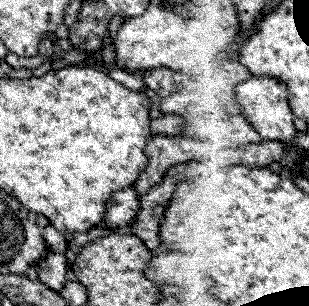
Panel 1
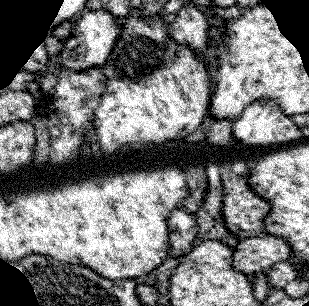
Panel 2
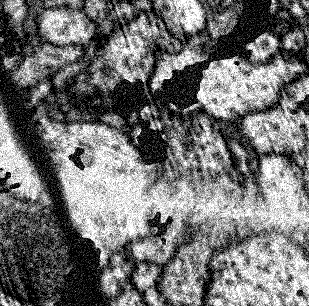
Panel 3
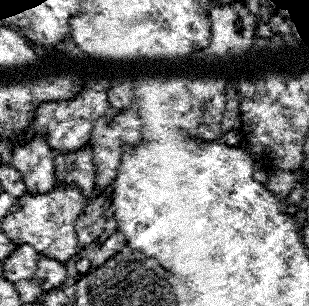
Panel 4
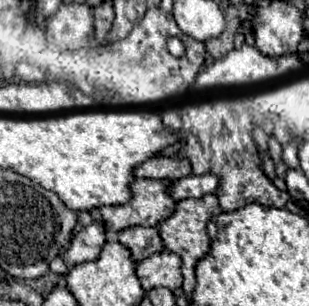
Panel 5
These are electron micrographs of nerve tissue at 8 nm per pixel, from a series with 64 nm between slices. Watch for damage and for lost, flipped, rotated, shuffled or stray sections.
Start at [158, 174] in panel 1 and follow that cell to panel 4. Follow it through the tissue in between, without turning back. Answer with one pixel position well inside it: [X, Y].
[109, 132]

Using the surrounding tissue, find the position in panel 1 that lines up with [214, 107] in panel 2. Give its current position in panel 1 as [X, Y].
[239, 50]

